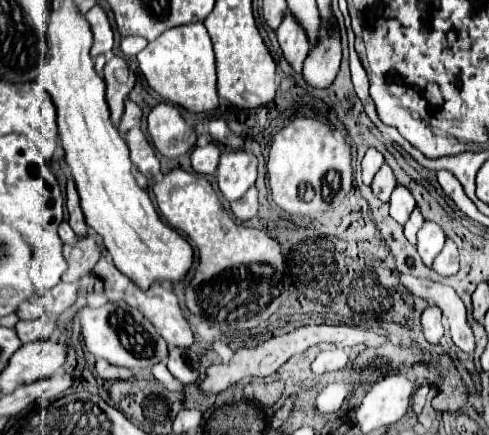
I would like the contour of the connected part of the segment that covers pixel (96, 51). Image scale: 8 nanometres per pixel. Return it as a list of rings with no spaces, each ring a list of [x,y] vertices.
[[[94,5],[88,13],[86,19],[90,21],[92,33],[94,33],[94,45],[92,45],[92,57],[104,53],[108,55],[112,51],[114,45],[114,31],[112,31],[112,23],[106,15],[106,11],[100,5]]]

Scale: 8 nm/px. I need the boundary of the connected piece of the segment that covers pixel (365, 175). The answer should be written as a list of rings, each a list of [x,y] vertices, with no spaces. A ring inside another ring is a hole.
[[[370,147],[370,149],[366,151],[364,159],[362,159],[362,181],[364,181],[366,185],[372,183],[372,177],[374,177],[376,171],[382,167],[382,163],[384,163],[382,153],[380,153],[378,149]]]

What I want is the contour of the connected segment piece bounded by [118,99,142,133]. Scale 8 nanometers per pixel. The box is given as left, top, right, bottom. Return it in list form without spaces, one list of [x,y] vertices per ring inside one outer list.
[[[128,99],[128,101],[126,101],[126,111],[124,111],[124,115],[122,115],[122,121],[120,121],[118,129],[120,129],[122,133],[126,133],[126,131],[130,131],[132,127],[138,127],[138,125],[140,125],[140,119],[142,119],[140,107]]]

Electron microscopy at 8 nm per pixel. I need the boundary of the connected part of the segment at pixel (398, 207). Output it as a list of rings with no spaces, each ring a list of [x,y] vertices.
[[[396,185],[394,193],[392,193],[392,197],[390,197],[390,215],[392,215],[400,225],[404,225],[404,223],[408,221],[410,213],[412,213],[414,205],[416,205],[416,201],[414,201],[410,189],[408,189],[406,185]]]

